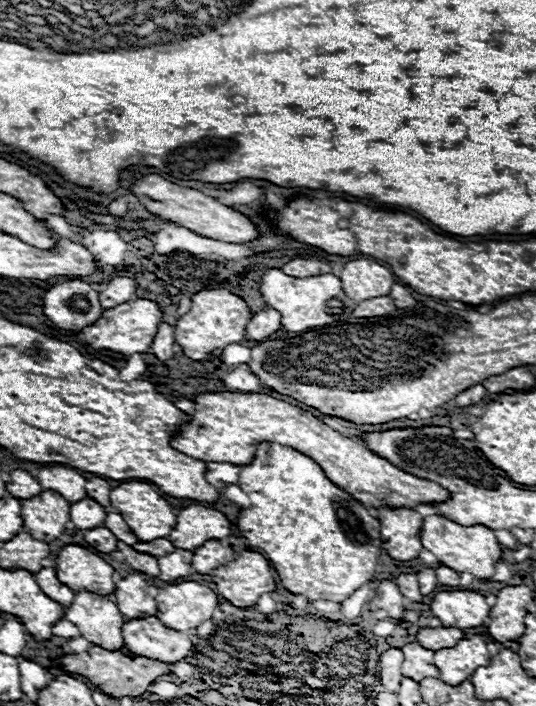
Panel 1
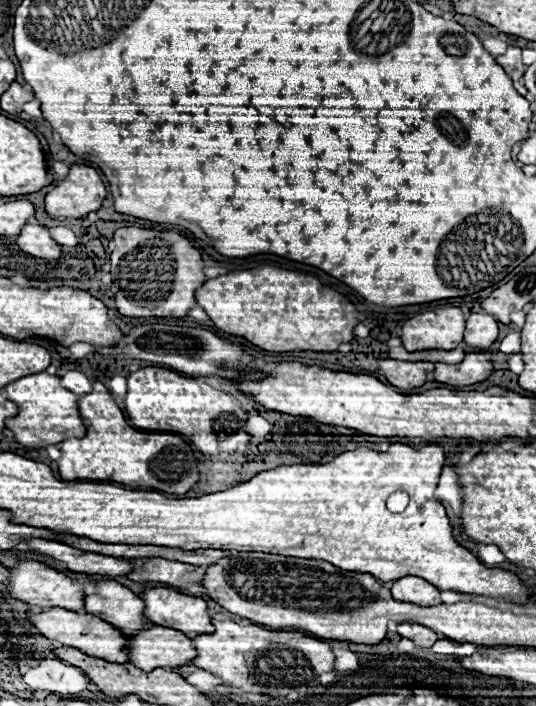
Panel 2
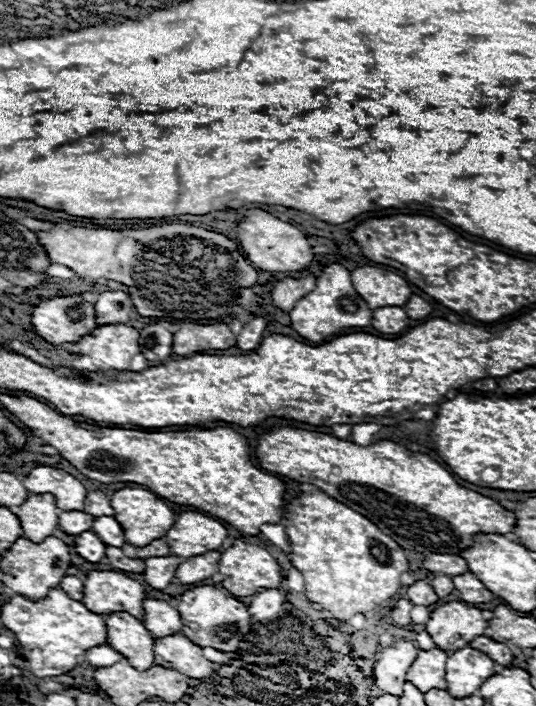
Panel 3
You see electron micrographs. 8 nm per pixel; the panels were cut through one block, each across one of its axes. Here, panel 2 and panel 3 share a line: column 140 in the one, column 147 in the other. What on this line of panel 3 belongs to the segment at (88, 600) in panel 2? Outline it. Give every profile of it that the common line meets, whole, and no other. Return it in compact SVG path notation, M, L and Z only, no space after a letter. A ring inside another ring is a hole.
M146 598L144 610L146 610L144 624L146 624L146 628L150 630L150 634L152 634L154 638L172 636L172 634L180 632L180 628L182 628L182 618L180 618L178 610L176 610L174 606L170 606L168 602Z

